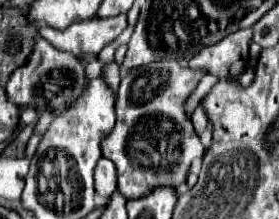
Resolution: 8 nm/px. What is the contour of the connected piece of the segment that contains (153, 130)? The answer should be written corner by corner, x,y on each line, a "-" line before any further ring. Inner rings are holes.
163,60
163,62
151,62
149,66
133,68
121,80
117,98
117,122
101,142
101,152
105,158
115,162
119,176
117,186
125,198
141,198
141,194
149,194
149,190
155,190
157,186
173,186
177,190
181,184
185,184
193,160
205,154
205,146
201,144
193,128
193,122
185,112
185,102
193,94
203,76
205,70
183,68
179,66
177,60
-
161,74
167,74
167,78
163,80

